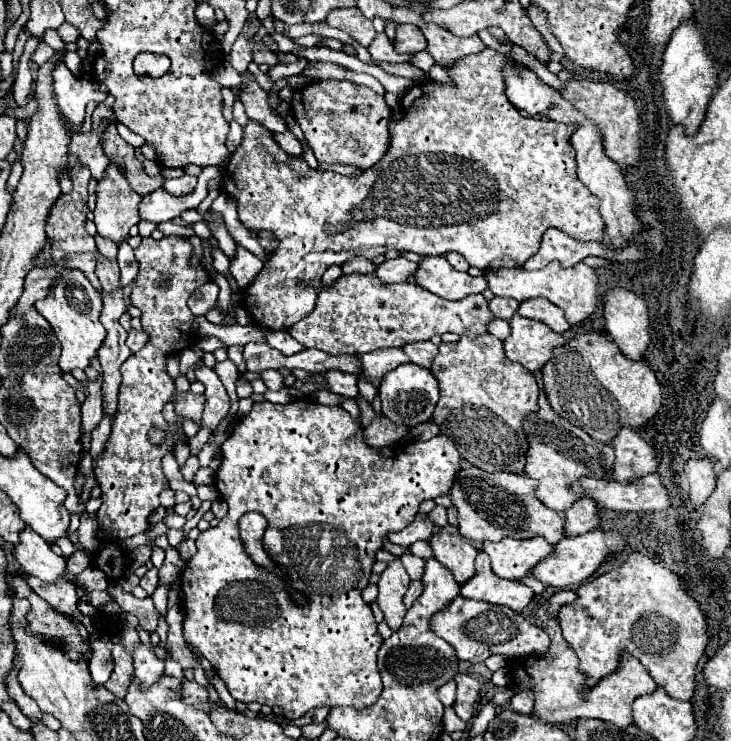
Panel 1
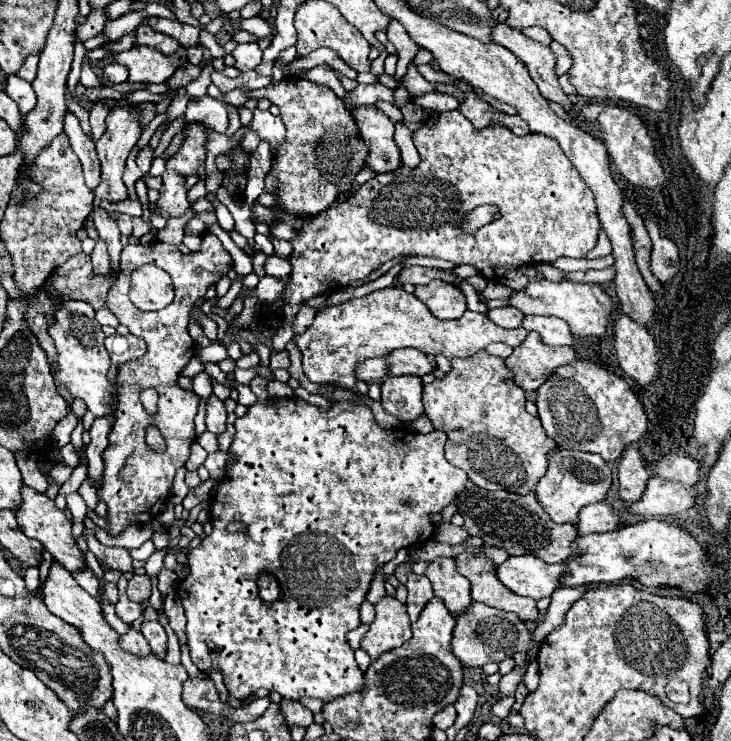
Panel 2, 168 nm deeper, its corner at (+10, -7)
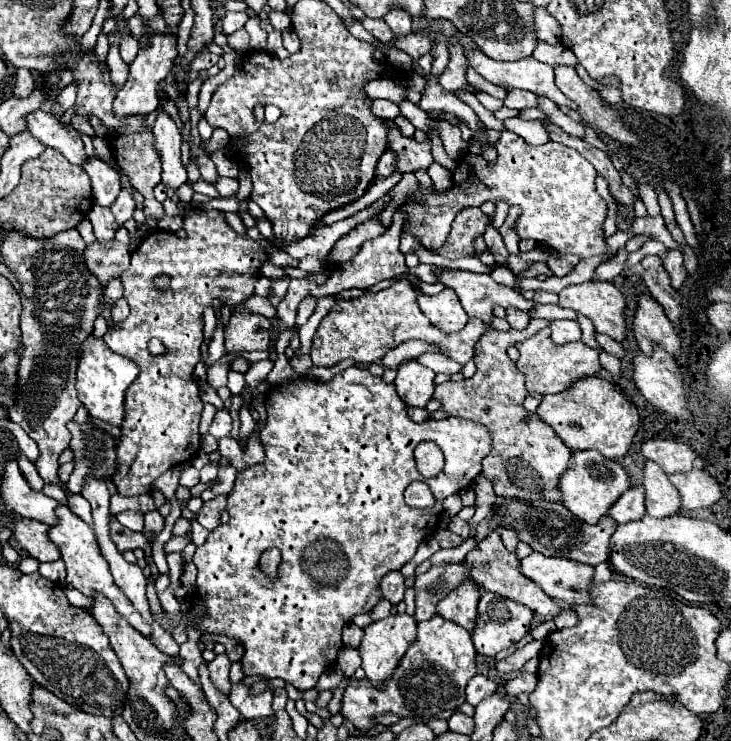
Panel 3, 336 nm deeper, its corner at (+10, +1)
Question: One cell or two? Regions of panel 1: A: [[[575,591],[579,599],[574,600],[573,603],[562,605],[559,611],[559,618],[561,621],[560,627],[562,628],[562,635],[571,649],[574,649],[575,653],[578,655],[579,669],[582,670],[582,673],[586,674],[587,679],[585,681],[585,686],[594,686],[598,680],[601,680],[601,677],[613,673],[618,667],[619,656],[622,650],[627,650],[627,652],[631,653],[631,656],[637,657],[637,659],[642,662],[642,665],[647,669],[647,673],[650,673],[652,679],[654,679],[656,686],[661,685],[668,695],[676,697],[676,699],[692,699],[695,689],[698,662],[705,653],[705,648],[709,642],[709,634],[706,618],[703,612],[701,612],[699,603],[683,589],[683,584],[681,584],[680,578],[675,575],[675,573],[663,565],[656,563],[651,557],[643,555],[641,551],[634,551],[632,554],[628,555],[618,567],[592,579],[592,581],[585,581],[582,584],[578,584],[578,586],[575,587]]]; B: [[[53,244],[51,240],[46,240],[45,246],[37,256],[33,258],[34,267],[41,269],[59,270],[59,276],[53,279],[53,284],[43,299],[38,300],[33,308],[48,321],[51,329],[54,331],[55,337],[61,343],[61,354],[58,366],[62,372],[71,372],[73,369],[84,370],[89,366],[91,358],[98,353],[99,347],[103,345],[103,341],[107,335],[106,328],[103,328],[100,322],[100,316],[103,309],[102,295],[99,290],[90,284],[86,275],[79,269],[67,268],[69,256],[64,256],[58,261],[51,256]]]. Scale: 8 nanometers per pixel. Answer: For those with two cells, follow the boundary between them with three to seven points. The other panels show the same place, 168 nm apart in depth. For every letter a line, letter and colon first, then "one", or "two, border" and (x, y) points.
A: one
B: one

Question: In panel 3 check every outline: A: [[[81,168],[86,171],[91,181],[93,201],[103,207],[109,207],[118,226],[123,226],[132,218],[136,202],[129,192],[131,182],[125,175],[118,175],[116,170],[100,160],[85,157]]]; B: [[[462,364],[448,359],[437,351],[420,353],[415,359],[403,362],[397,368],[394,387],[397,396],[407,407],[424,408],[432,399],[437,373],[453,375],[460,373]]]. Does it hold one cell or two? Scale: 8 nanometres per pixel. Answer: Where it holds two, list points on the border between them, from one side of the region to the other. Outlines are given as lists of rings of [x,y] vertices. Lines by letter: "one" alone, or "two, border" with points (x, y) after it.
A: two, border (121, 175), (121, 188), (109, 206)
B: two, border (414, 361), (425, 366), (436, 373)

